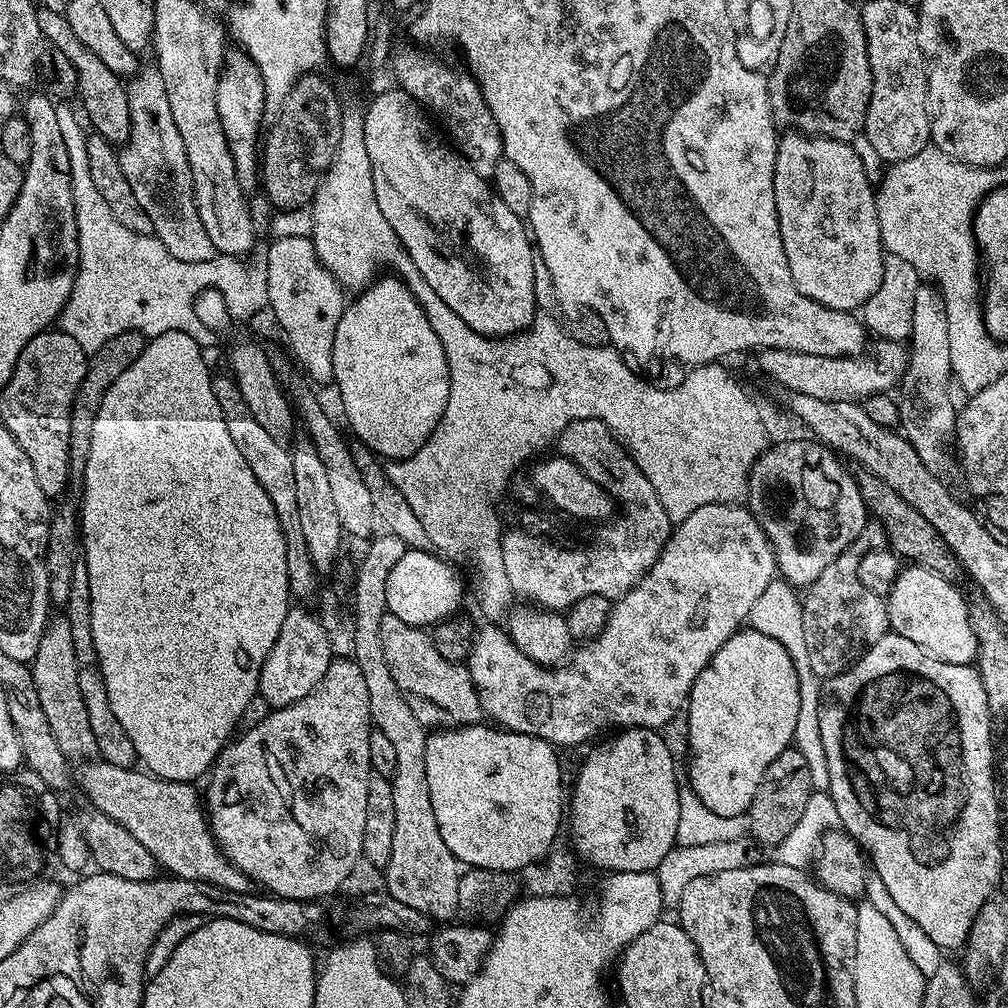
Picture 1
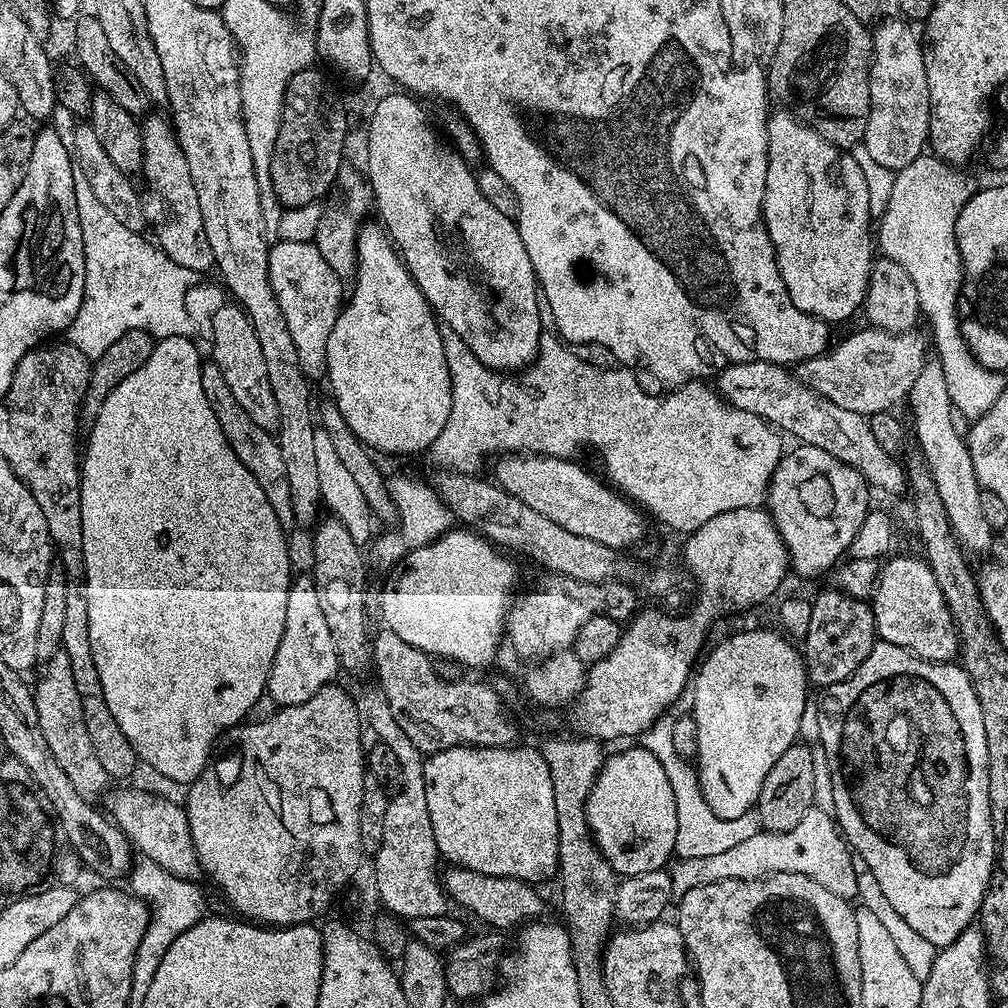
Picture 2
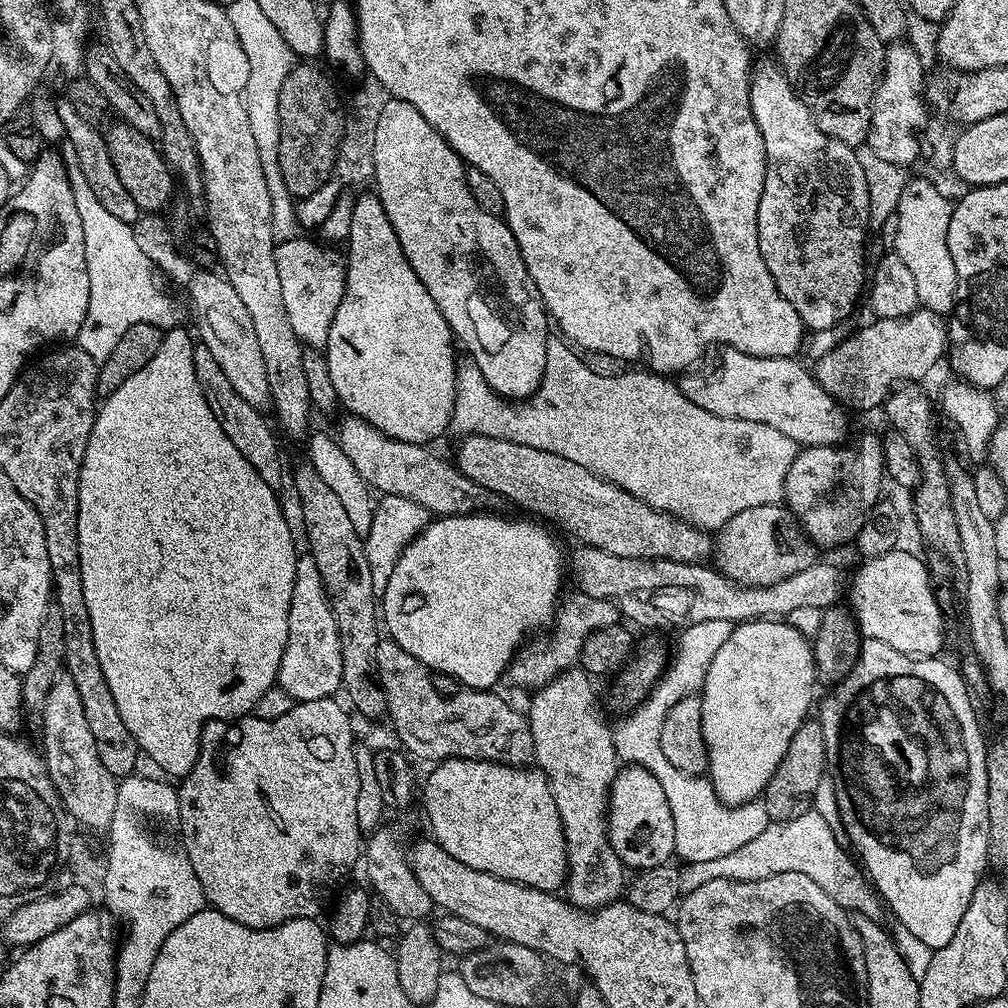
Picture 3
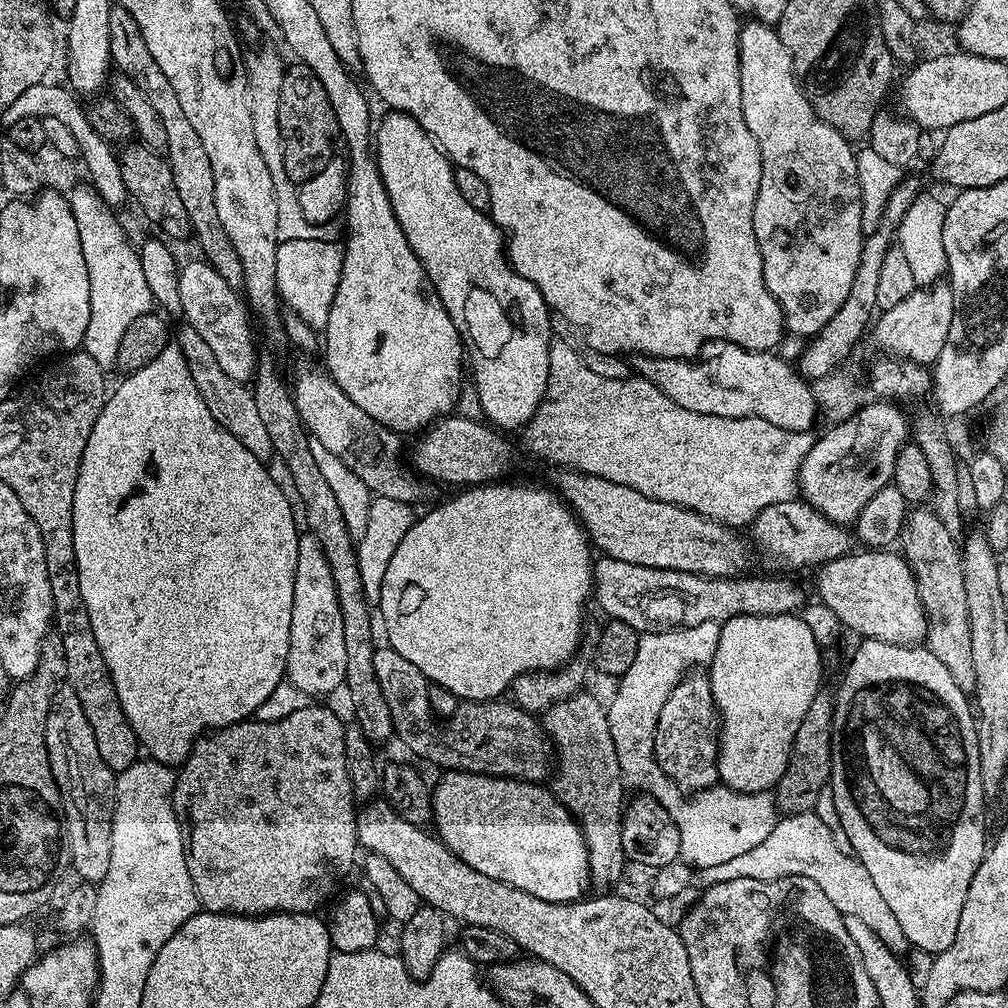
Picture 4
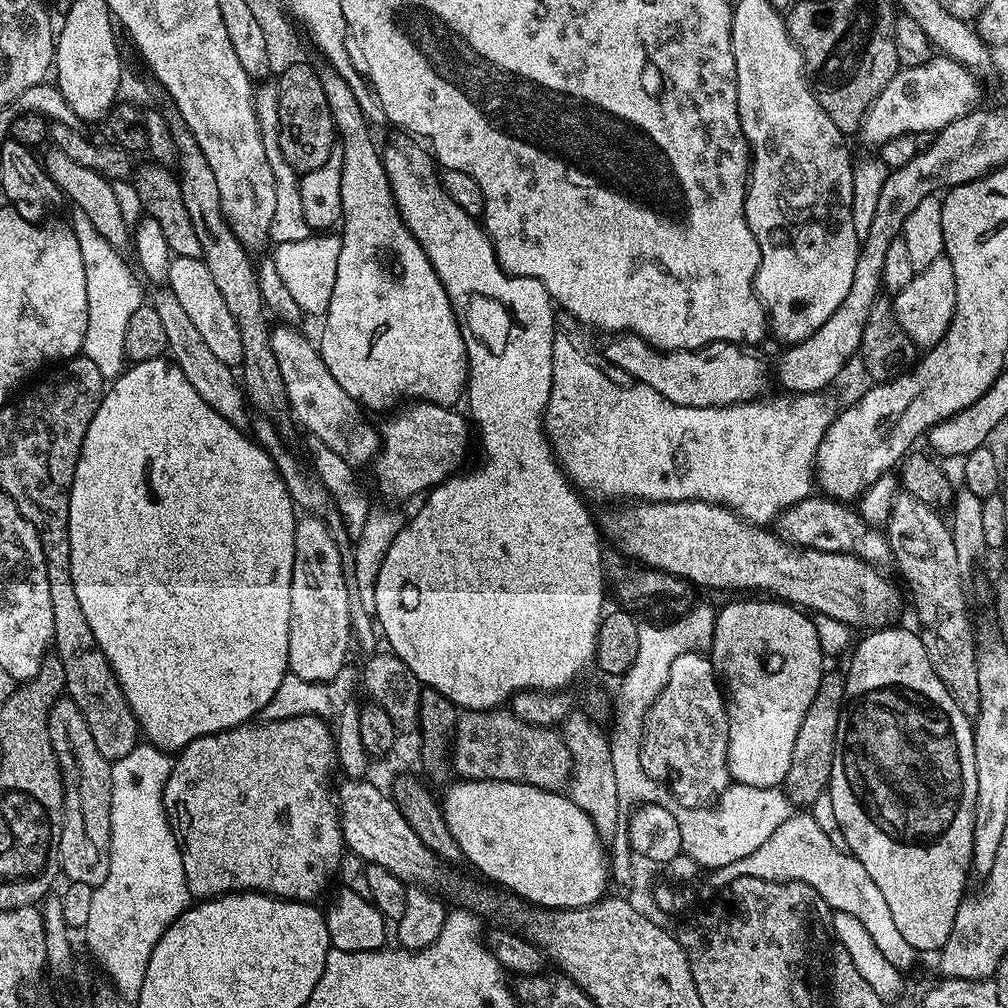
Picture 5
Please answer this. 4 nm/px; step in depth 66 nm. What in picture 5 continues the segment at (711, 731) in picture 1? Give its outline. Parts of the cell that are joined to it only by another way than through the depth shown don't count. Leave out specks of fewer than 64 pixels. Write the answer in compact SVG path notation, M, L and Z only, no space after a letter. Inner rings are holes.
M736 598L733 604L722 607L716 614L714 638L710 655L712 665L716 668L716 675L722 681L723 691L726 693L728 706L728 775L737 784L746 786L766 786L775 788L783 785L786 774L790 770L790 758L794 758L794 738L798 738L798 726L802 726L802 718L806 718L806 710L810 710L810 702L814 702L814 694L818 694L818 682L822 682L826 671L826 657L818 642L813 617L807 611L791 604L785 604L775 598Z

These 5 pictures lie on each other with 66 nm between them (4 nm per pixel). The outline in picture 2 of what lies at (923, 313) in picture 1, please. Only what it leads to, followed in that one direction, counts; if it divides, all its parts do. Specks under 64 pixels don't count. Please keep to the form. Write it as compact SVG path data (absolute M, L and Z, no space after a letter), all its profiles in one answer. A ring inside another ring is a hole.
M932 358L925 363L922 374L918 374L914 386L910 386L907 404L912 411L910 428L916 431L919 455L924 457L934 484L938 486L938 494L942 497L942 506L946 506L952 533L959 540L961 548L969 553L986 551L992 540L994 544L994 529L990 522L986 522L986 514L982 514L982 489L974 474L974 462L970 458L965 437L952 421L952 399L946 390L946 374L942 374L939 359Z

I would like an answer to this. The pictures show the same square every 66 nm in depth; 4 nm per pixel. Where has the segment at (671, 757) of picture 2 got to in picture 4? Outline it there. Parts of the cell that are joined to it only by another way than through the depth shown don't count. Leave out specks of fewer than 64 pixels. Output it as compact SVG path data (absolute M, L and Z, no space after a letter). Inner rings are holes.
M702 622L693 628L677 628L662 632L645 632L638 642L638 655L630 670L619 677L616 693L612 701L607 701L608 721L610 722L610 738L614 738L614 750L618 754L620 775L629 789L637 788L637 793L653 796L656 801L670 814L674 826L678 826L678 842L680 843L680 860L695 870L706 866L719 866L722 862L731 862L738 854L746 854L746 850L758 846L774 830L778 819L775 795L766 792L735 792L732 788L717 786L704 788L687 796L684 789L672 779L665 769L658 766L654 754L654 734L658 726L658 714L662 714L662 706L666 706L666 698L680 685L683 676L688 675L697 666L711 665L714 650L718 650L720 624Z

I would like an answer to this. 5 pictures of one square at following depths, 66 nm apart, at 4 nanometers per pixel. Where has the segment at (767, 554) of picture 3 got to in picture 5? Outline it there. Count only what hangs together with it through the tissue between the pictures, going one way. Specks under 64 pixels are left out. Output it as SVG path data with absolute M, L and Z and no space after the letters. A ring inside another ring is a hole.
M823 494L808 496L780 513L774 521L774 531L794 548L847 552L877 566L884 566L890 560L888 538L879 527L868 524L855 507Z

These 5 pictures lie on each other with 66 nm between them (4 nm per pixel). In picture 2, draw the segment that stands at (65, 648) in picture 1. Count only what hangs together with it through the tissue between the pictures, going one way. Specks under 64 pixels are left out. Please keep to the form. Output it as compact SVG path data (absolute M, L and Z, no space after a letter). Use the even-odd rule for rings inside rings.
M61 650L54 658L43 661L42 668L44 673L34 684L34 695L38 726L42 726L46 746L50 746L50 754L54 754L58 766L66 770L66 778L70 778L70 786L74 786L77 794L86 801L96 802L109 791L110 778L106 770L102 770L98 754L94 754L94 742L90 742L90 730L86 730L86 714L82 714L82 698L78 698L74 670L70 670L70 658Z

